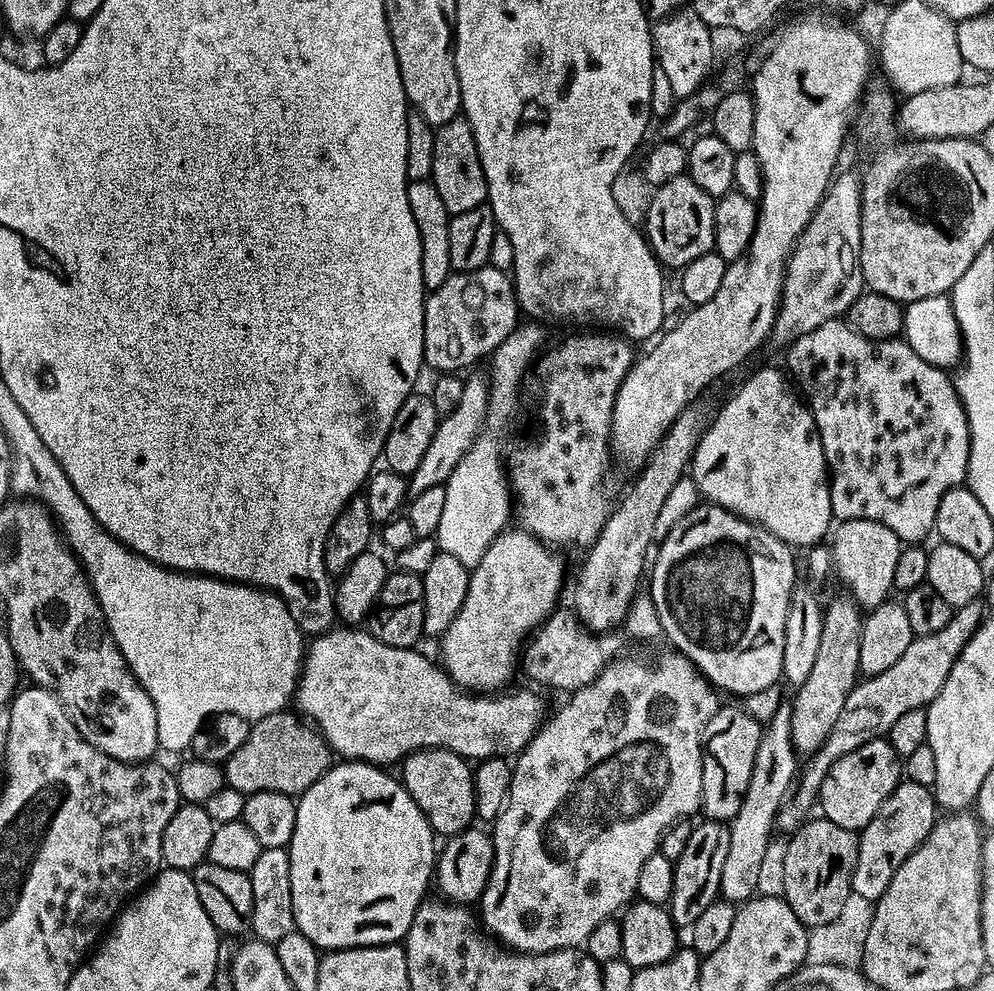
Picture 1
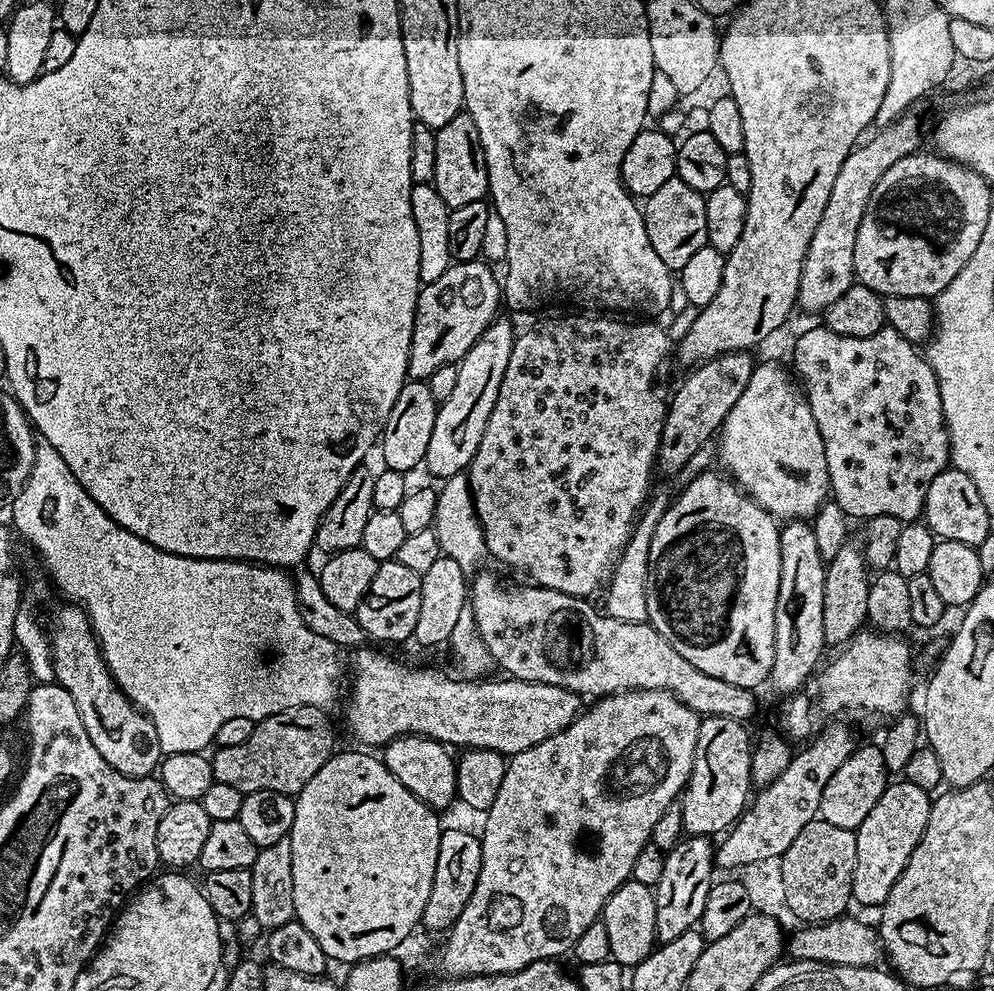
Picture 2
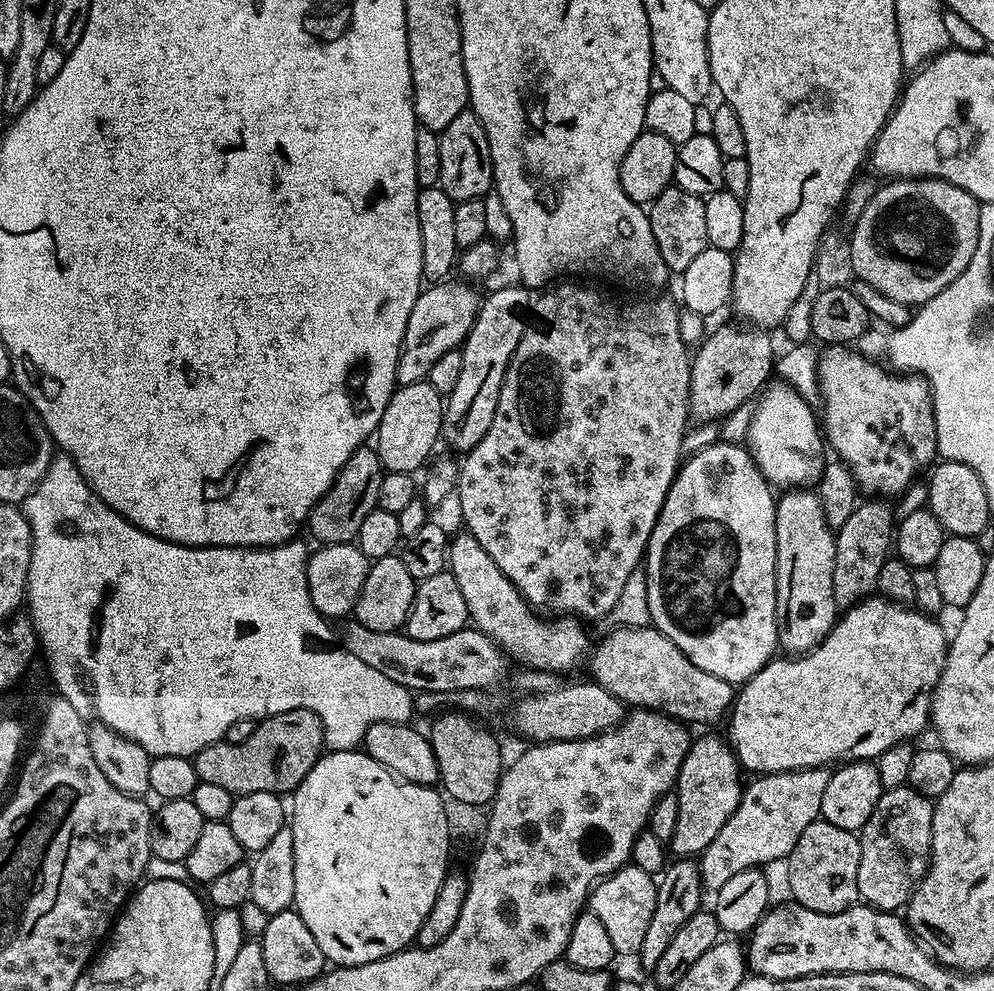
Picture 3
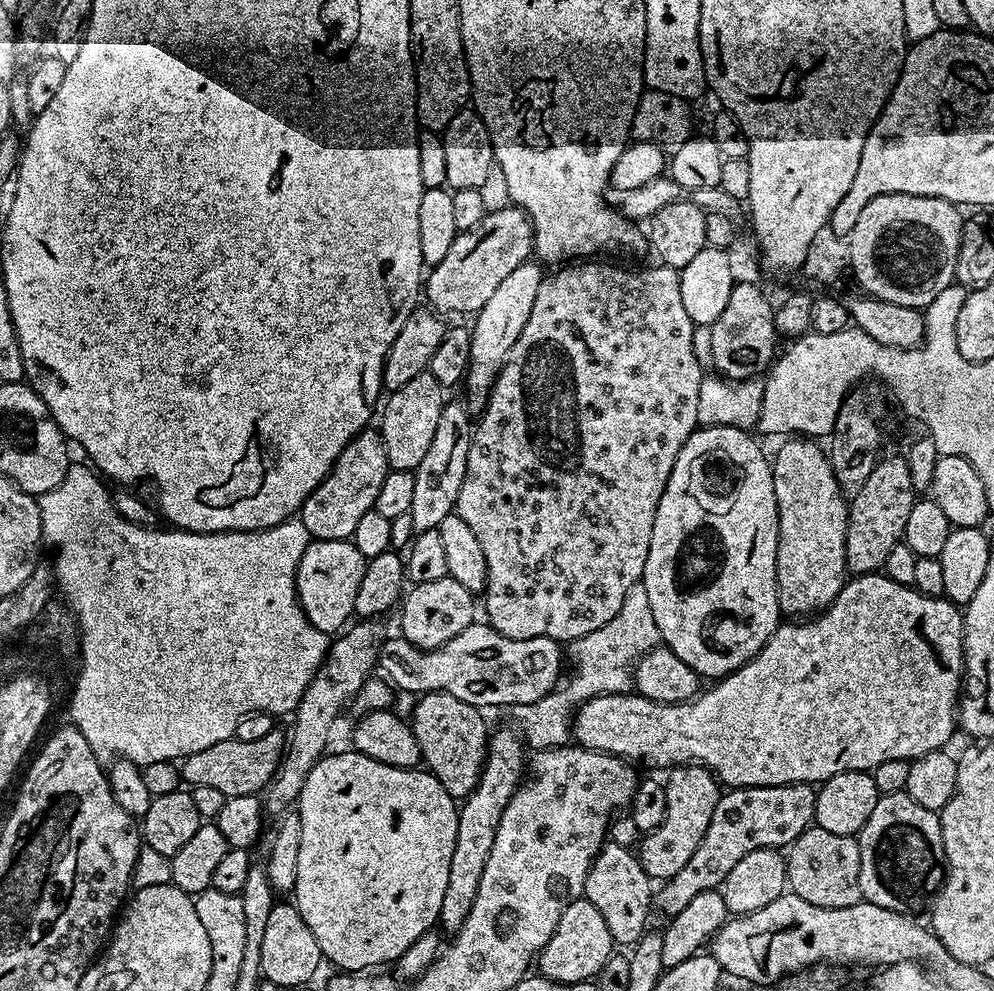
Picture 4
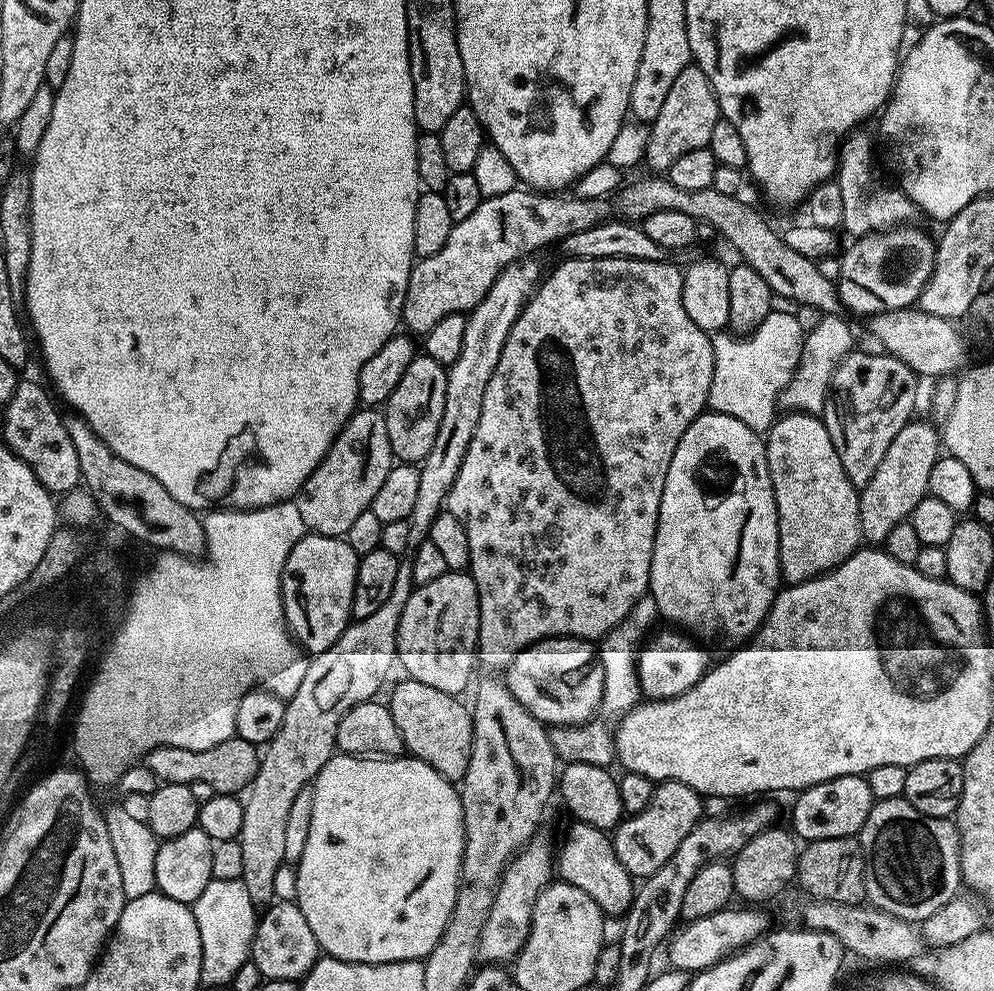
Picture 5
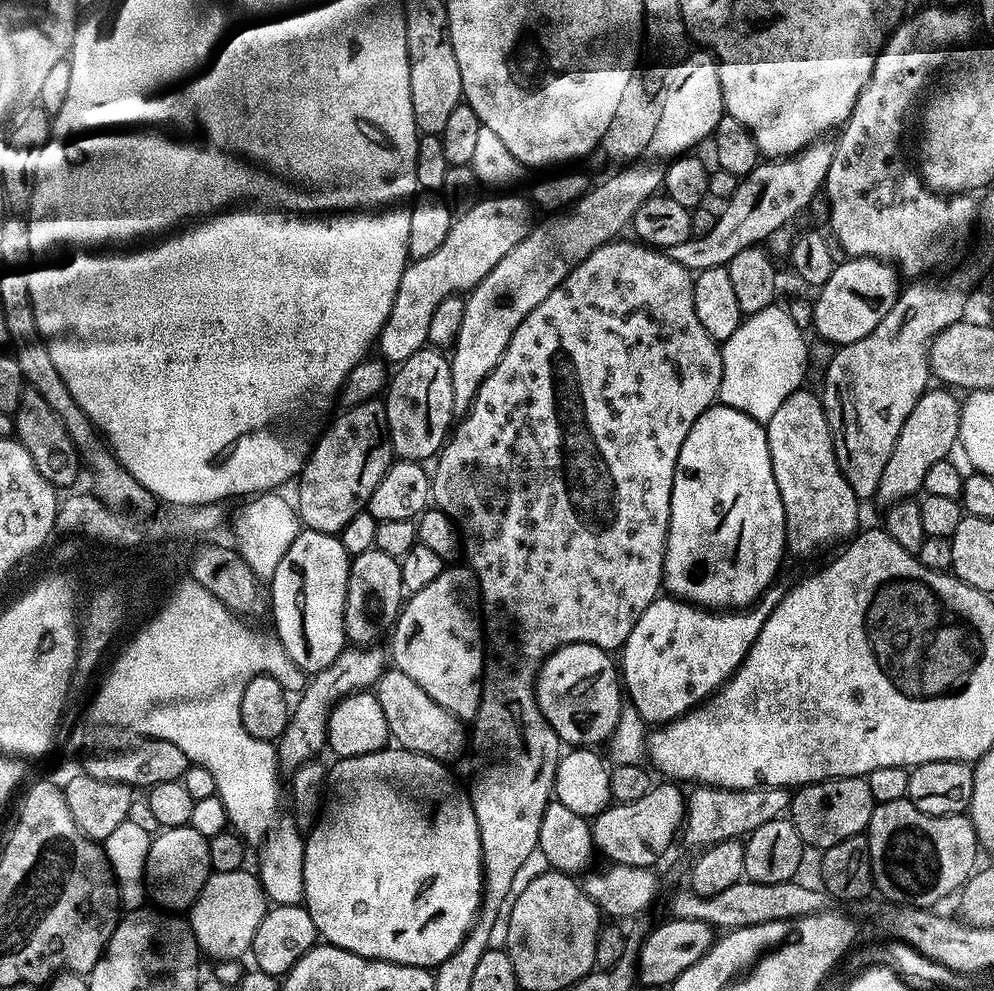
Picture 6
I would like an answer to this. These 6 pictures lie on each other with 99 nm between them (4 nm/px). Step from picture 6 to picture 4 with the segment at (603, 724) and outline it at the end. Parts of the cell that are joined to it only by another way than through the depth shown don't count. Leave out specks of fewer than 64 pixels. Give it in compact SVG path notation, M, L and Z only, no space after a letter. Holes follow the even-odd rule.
M474 622L462 634L450 638L441 648L415 648L406 639L391 638L385 639L378 649L378 668L384 671L383 675L397 689L401 688L404 692L449 692L454 694L454 698L462 698L462 702L470 702L470 706L481 710L496 708L499 704L509 706L511 704L522 704L538 702L540 698L551 692L561 679L560 673L560 648L561 645L549 636L535 636L525 640L515 640L506 638L498 634L491 624L487 622Z

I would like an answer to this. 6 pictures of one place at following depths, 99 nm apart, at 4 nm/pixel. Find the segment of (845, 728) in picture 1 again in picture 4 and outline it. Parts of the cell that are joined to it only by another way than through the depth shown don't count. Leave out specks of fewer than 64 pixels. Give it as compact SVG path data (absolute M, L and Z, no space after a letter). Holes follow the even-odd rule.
M783 784L782 786L754 786L753 788L733 788L721 795L718 806L714 806L714 818L710 818L710 826L706 826L706 834L702 834L702 842L698 842L698 850L690 857L690 862L674 874L674 878L663 881L654 896L657 909L665 912L665 917L671 918L684 909L697 894L702 894L711 888L719 889L720 883L750 854L759 848L775 848L784 850L808 828L813 827L816 819L817 789L810 784Z

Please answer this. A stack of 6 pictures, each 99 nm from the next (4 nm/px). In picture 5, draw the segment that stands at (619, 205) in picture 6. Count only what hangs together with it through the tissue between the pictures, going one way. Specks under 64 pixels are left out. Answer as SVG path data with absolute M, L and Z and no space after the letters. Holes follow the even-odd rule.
M690 66L678 76L670 94L666 94L666 102L662 102L662 110L651 121L646 155L646 164L652 167L649 169L656 174L663 173L684 154L707 148L710 134L721 119L720 103L708 75L698 66ZM520 262L511 264L496 279L494 286L490 286L486 298L482 298L482 302L478 302L478 306L467 313L461 354L446 368L445 412L441 425L438 426L433 448L419 465L418 498L407 518L412 550L428 539L434 518L447 505L450 486L454 478L458 478L462 458L466 458L466 446L470 446L470 438L474 438L474 426L478 426L478 417L482 415L482 398L486 398L486 386L494 374L494 366L498 366L502 346L533 291L534 280L532 284L531 278L524 276L524 266Z

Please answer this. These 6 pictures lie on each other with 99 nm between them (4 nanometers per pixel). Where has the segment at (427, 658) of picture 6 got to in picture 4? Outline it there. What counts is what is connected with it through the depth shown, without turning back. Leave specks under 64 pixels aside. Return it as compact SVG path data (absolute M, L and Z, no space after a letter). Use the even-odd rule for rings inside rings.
M450 575L438 578L438 582L422 582L409 587L399 609L403 639L411 642L415 648L441 648L446 642L450 642L450 638L462 634L462 630L474 623L475 616L472 615L476 608L472 605L472 600L474 593L466 590L462 582Z

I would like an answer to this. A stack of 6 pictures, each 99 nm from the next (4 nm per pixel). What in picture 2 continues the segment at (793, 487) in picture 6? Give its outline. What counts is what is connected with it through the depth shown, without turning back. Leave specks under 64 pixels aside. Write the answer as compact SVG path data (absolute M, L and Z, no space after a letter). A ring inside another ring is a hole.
M794 520L780 528L782 574L776 607L774 666L770 677L780 692L796 694L808 679L811 681L821 667L820 655L826 652L823 636L823 590L826 562L818 550L818 538L811 523Z

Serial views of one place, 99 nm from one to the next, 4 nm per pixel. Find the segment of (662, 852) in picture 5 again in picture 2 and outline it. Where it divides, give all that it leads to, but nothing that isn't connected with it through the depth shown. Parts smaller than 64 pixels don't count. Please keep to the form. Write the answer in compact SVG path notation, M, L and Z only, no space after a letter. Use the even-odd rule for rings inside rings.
M734 718L701 719L692 774L682 793L682 822L687 835L712 838L715 832L727 833L747 809L754 788L750 774L754 740L744 728L747 727Z

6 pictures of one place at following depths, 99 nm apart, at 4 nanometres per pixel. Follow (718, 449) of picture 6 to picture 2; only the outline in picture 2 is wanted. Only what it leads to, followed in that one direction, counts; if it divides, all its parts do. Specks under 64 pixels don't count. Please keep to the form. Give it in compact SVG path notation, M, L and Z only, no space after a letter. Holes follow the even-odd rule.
M704 472L696 476L684 488L684 493L661 514L655 521L656 529L652 535L652 545L648 551L648 618L647 623L665 636L690 662L690 666L698 666L702 674L710 674L710 678L722 678L726 682L734 682L734 686L759 689L759 684L769 679L774 666L774 638L776 637L776 607L778 606L778 590L782 574L782 554L780 553L780 528L772 513L761 508L751 496L745 494L727 475L715 476L712 472Z

